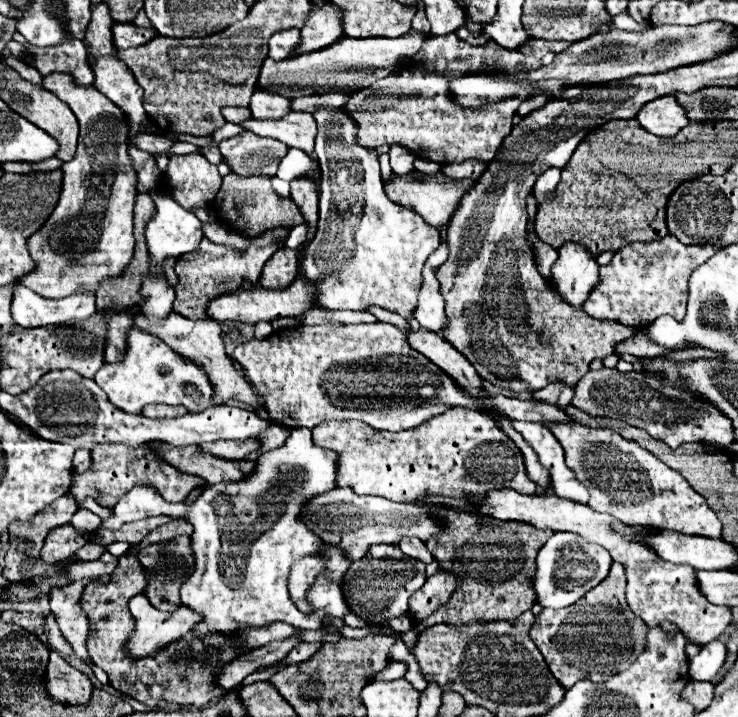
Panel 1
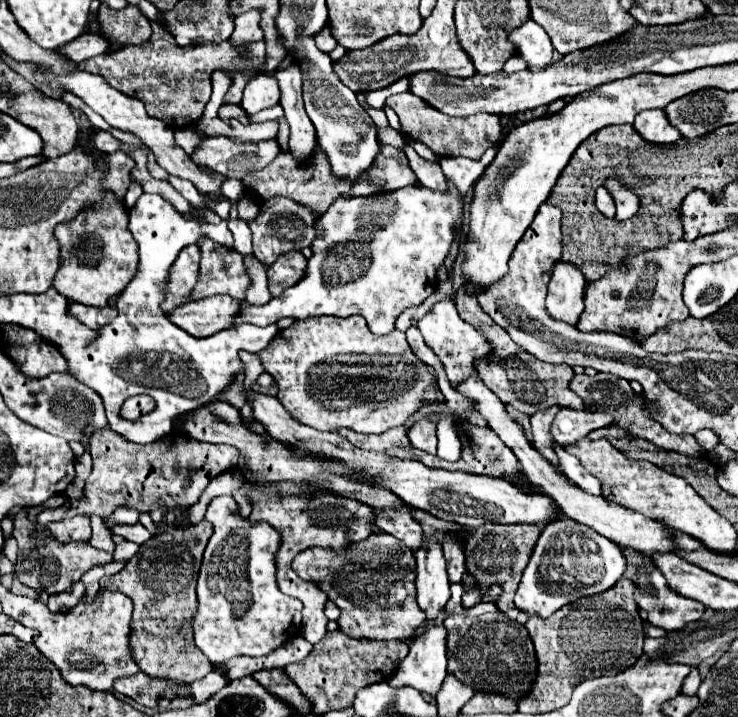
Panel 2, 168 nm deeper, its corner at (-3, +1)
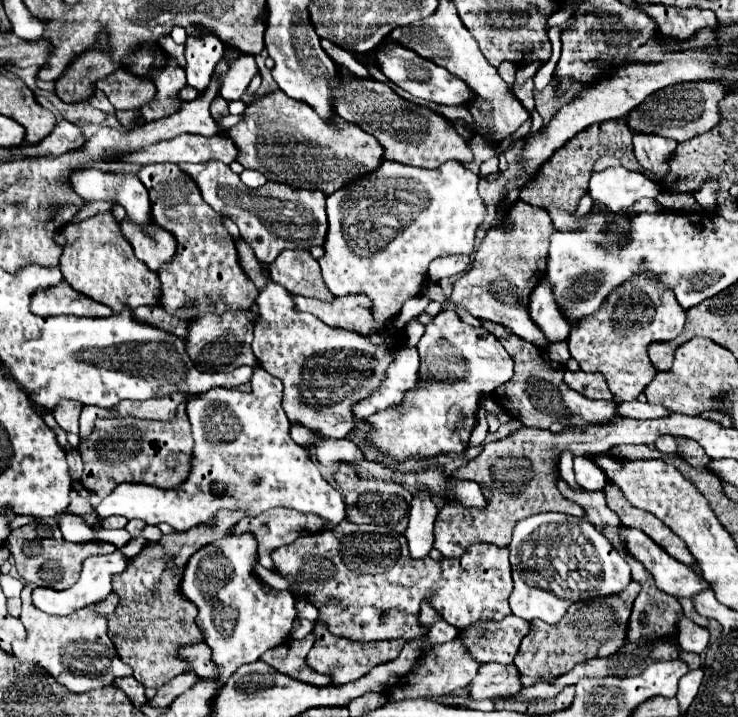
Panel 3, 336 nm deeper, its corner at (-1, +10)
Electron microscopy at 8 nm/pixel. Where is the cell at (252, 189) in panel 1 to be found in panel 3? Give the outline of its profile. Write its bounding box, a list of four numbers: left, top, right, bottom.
[227,90,383,196]

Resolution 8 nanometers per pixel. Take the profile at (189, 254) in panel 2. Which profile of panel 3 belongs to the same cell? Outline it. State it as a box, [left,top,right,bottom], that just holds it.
[121,220,177,272]

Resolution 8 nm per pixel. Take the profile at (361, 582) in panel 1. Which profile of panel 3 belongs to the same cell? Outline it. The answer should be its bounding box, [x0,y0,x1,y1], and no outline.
[271,520,513,642]

